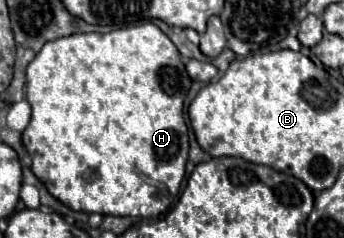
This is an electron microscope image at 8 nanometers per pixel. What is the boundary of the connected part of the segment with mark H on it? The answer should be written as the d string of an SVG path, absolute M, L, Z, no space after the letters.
M143 23L135 27L115 29L109 33L79 33L61 37L55 41L49 41L43 45L43 49L35 55L35 59L27 67L27 101L33 109L31 121L27 129L23 131L23 143L27 147L27 153L31 155L31 171L37 179L43 181L47 191L59 199L63 205L71 207L73 211L85 211L85 213L101 213L101 215L119 215L119 217L145 217L153 219L169 211L171 203L179 195L181 181L185 177L185 163L187 163L187 151L189 151L189 137L187 137L187 125L183 119L183 101L191 87L191 79L185 71L185 65L181 61L179 51L171 43L171 39L153 23Z

